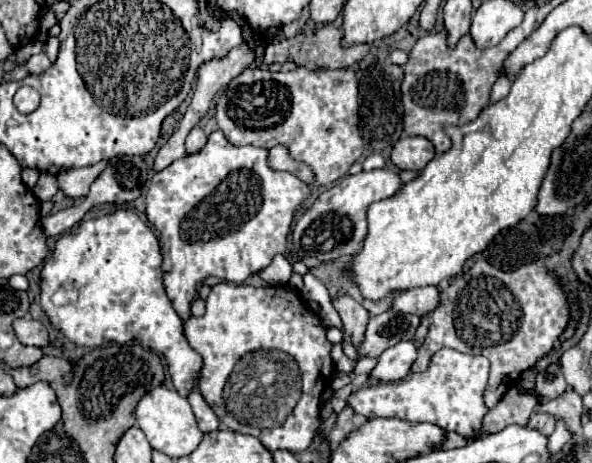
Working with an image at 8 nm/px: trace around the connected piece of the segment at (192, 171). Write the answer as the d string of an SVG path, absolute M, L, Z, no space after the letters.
M221 130L209 134L203 150L175 160L163 172L153 174L147 190L147 220L159 230L163 252L163 278L167 296L173 302L181 320L191 318L191 302L195 298L197 284L207 276L217 276L225 282L241 284L247 276L267 268L275 254L285 252L287 234L295 210L311 196L311 188L291 172L271 170L267 162L269 152L255 146L233 146Z

